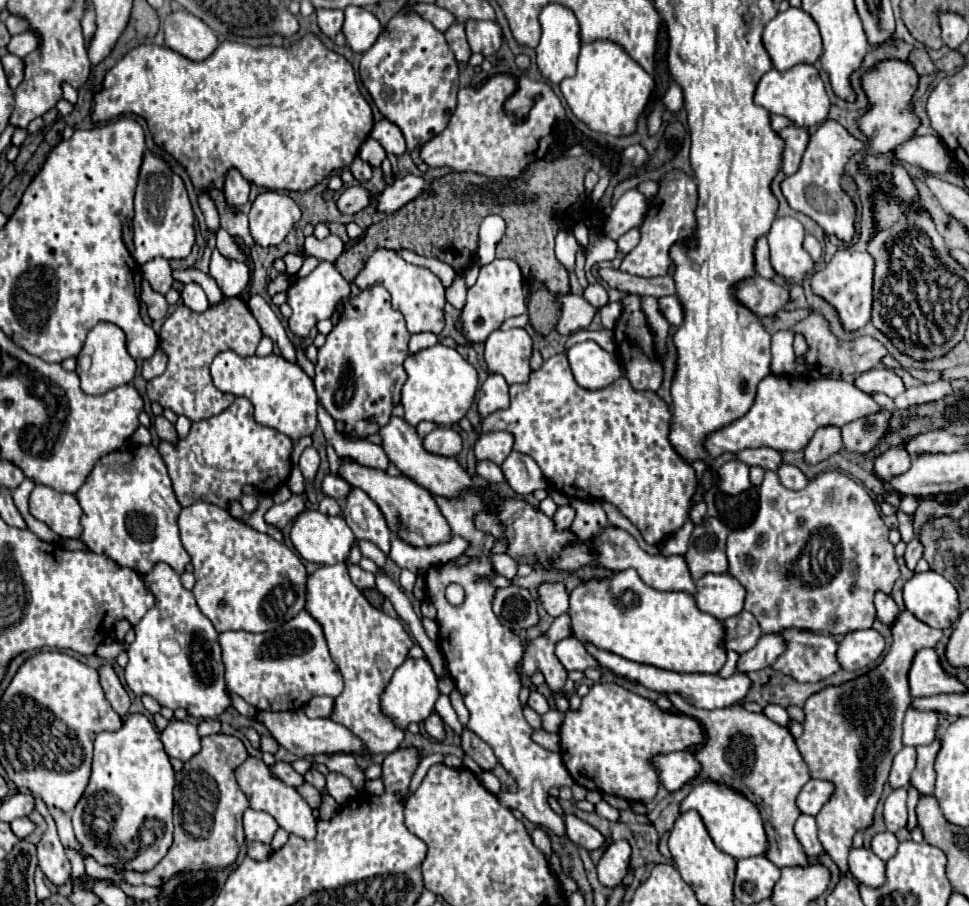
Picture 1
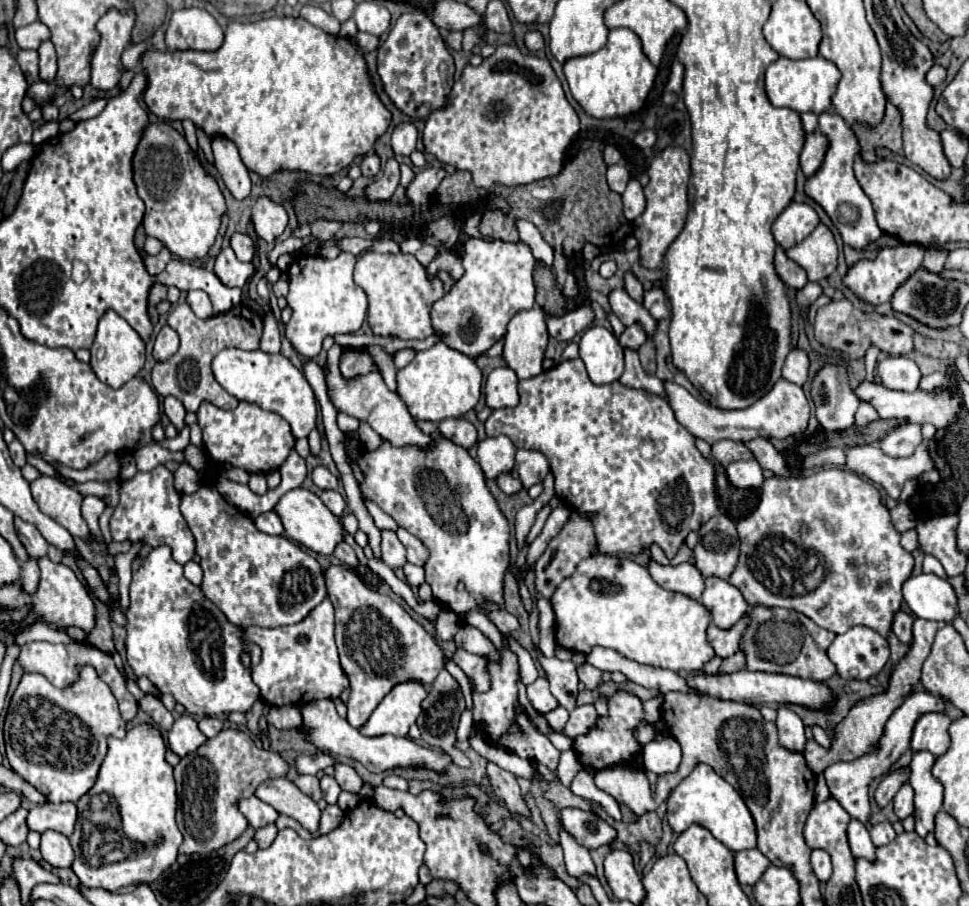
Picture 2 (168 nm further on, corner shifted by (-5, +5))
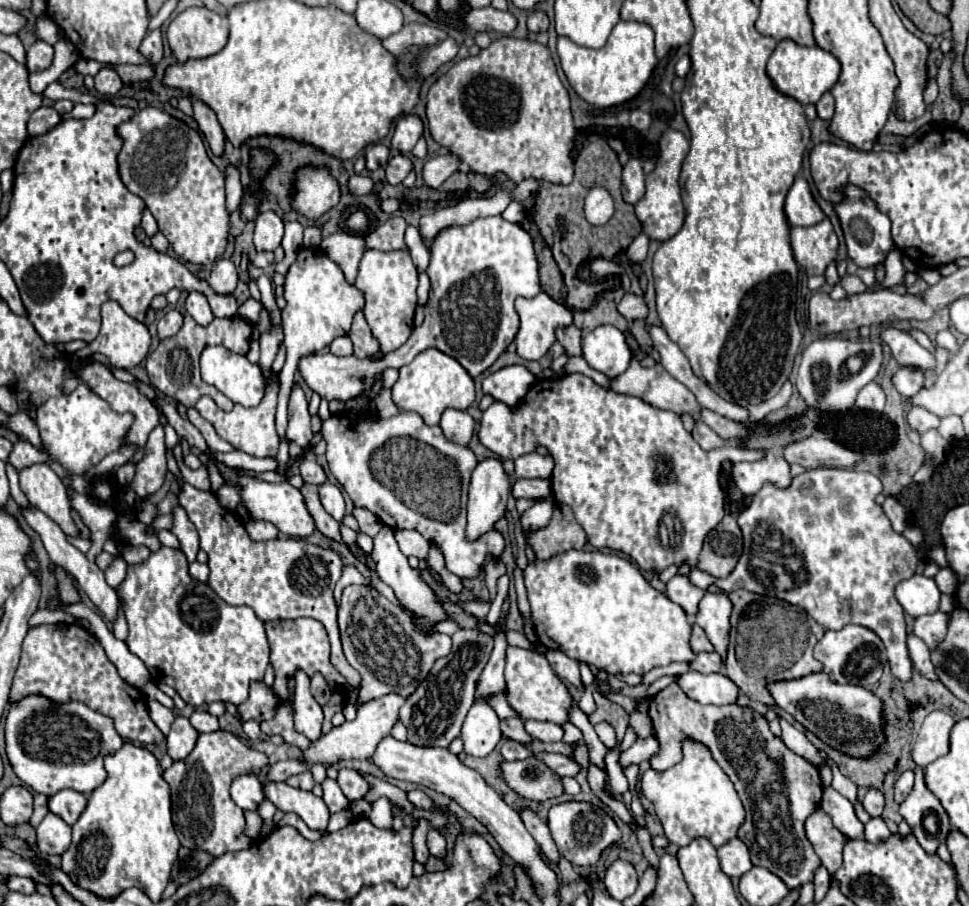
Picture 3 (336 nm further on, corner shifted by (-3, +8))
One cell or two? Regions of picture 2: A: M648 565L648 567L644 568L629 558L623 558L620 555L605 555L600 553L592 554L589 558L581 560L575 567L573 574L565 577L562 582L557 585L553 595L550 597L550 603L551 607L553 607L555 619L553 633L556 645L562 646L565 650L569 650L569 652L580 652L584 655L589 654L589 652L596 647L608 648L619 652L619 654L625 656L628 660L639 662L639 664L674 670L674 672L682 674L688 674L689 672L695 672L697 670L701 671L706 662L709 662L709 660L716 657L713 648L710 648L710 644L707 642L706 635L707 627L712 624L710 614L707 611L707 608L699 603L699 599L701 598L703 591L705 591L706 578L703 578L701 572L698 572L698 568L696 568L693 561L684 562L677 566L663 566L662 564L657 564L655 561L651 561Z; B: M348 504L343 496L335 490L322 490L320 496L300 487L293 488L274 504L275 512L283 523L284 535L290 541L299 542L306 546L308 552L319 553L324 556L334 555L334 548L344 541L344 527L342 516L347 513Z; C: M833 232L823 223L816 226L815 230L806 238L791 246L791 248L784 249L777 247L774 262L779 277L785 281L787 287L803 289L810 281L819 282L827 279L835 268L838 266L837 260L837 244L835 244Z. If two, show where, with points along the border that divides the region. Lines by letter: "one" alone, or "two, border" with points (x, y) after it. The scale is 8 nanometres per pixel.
A: two, border (648, 567), (648, 573), (662, 587), (682, 593), (698, 601)
B: two, border (320, 496), (319, 498), (322, 503), (332, 513), (341, 517)
C: two, border (785, 249), (784, 253), (806, 273), (809, 281)

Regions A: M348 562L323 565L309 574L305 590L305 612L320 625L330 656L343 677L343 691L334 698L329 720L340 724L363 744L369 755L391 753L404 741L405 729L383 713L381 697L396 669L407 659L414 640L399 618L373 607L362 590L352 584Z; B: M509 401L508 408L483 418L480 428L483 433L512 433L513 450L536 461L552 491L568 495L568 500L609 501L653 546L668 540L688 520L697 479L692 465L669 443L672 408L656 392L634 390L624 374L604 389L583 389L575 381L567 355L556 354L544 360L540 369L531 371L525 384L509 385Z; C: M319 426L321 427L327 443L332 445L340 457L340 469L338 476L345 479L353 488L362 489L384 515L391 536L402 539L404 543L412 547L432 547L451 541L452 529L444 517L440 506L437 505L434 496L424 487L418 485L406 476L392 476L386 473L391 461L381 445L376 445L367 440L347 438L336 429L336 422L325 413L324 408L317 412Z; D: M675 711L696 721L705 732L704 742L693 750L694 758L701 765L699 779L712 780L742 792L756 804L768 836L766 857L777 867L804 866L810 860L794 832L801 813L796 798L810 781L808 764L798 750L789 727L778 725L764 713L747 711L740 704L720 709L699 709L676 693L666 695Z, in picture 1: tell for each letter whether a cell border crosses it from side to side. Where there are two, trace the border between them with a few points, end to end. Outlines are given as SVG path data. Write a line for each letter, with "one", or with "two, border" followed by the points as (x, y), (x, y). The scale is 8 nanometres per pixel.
A: one
B: one
C: two, border (340, 457), (351, 456), (363, 464), (385, 471)
D: one

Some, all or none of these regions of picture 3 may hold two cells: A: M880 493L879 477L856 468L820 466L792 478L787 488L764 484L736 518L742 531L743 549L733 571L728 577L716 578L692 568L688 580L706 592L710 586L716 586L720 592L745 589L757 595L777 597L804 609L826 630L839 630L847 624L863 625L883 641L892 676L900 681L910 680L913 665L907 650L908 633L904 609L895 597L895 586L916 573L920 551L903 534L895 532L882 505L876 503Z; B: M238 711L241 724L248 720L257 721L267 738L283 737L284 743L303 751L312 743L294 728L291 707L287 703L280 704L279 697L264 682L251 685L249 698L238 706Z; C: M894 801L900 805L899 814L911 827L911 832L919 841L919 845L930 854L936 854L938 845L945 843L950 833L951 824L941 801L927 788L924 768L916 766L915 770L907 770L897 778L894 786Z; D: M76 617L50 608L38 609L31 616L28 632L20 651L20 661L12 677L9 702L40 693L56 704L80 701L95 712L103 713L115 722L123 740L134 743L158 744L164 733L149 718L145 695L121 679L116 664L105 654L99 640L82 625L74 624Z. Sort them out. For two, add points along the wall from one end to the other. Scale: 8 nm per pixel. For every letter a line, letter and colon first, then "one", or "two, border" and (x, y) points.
A: one
B: two, border (280, 704), (270, 718), (260, 723)
C: two, border (914, 770), (911, 791), (900, 805)
D: two, border (73, 624), (49, 623), (36, 625), (28, 629)

